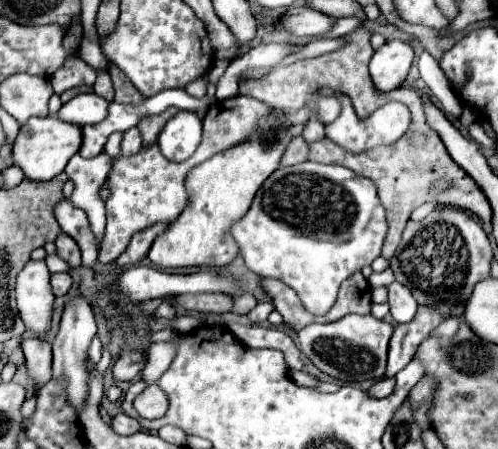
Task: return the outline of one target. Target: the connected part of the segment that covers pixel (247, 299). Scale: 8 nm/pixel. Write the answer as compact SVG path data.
M241 295L241 297L235 297L233 299L233 307L231 307L231 313L237 313L237 315L247 315L253 307L257 305L257 299L253 295Z

